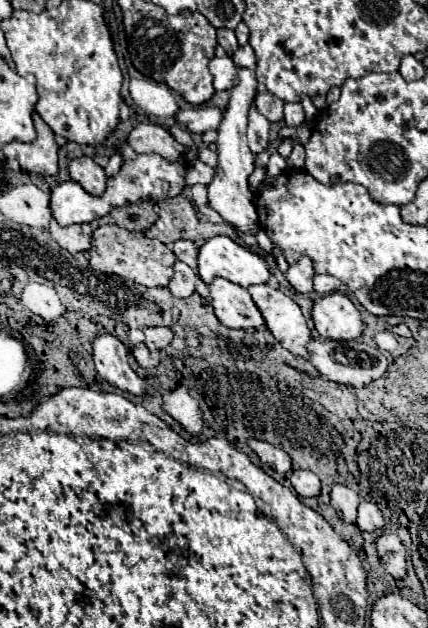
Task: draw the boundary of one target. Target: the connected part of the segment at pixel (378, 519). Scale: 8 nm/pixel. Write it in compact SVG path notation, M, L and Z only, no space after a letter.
M362 502L360 508L358 508L356 526L362 532L378 532L378 530L382 530L384 528L384 518L382 518L380 508L376 504L372 504L372 502Z

